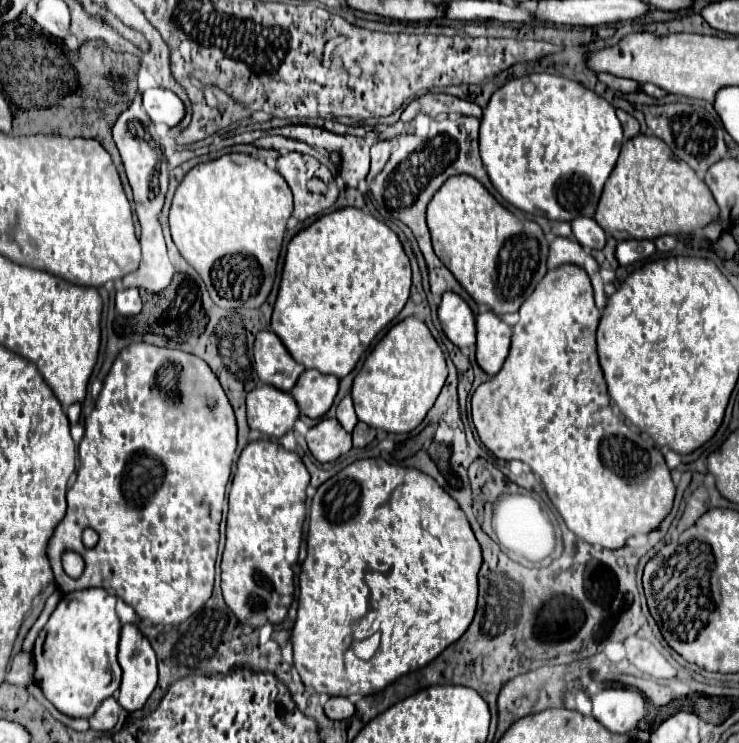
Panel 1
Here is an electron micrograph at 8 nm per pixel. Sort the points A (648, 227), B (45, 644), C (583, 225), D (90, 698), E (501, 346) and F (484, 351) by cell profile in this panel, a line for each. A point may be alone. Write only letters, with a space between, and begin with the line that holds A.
A
B D
C
E F

